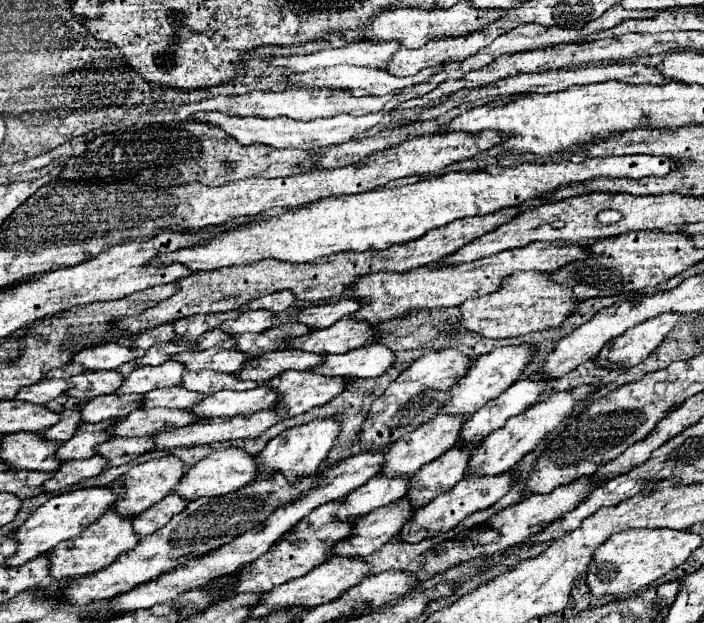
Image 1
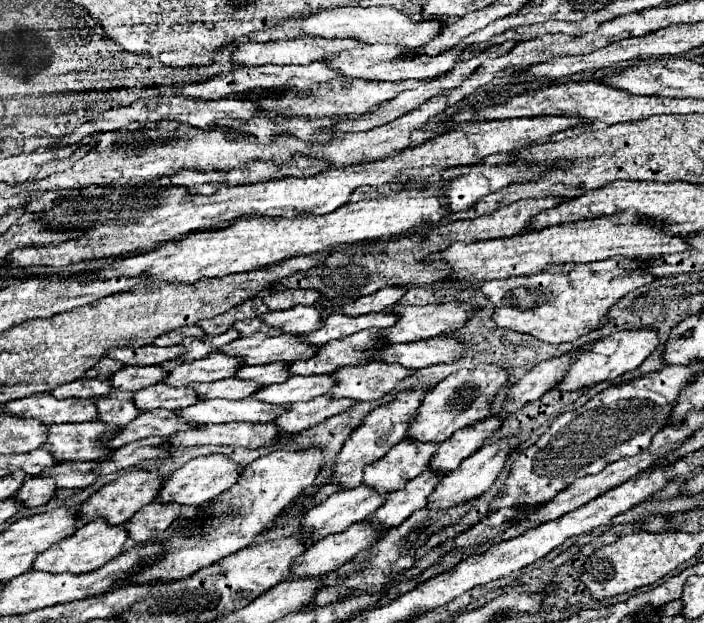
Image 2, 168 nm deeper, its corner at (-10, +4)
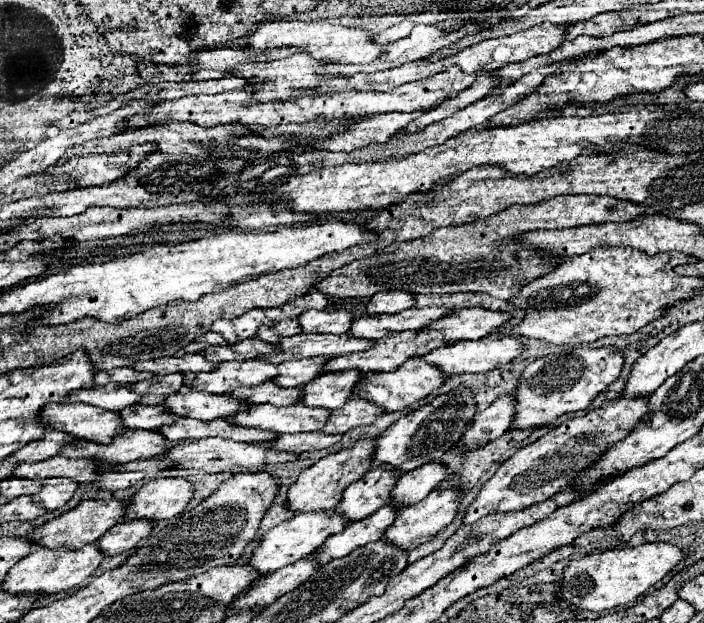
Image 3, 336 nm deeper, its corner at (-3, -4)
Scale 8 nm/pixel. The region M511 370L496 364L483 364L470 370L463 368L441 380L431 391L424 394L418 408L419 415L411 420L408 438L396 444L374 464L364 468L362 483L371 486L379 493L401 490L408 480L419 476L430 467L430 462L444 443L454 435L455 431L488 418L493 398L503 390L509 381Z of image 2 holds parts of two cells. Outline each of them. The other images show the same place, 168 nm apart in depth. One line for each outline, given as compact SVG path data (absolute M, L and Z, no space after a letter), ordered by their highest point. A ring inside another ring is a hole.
M483 364L470 370L463 368L441 380L431 391L424 394L418 408L419 415L411 420L408 438L423 443L444 443L455 431L488 418L493 398L509 381L511 370L496 364Z
M407 438L396 444L374 464L364 468L362 483L379 493L401 490L408 480L419 476L430 467L440 443L423 443Z

